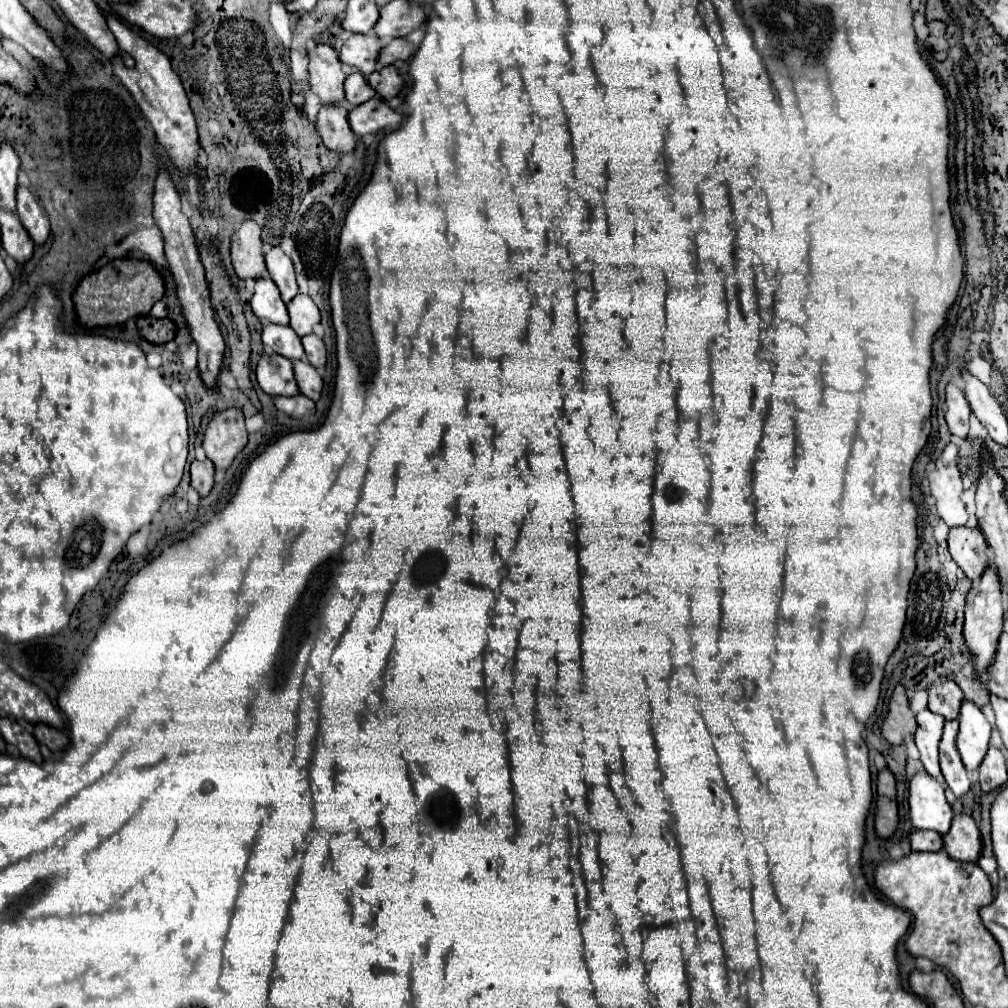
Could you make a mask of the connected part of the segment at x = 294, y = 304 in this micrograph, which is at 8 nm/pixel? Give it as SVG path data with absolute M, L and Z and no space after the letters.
M294 296L292 302L286 304L290 314L290 326L298 336L306 336L312 332L312 326L320 322L320 310L312 302L310 296Z

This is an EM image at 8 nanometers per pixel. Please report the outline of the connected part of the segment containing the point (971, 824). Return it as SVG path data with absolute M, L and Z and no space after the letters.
M954 816L952 828L944 834L944 852L960 862L978 862L982 852L982 834L972 816Z

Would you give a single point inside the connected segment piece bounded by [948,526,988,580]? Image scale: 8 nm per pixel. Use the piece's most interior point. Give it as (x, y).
(964, 540)

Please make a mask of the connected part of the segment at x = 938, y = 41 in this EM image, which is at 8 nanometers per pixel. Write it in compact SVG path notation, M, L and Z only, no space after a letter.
M934 20L934 22L928 22L928 26L930 26L930 44L934 50L934 58L946 60L948 50L950 50L948 40L946 40L946 24L940 20Z

